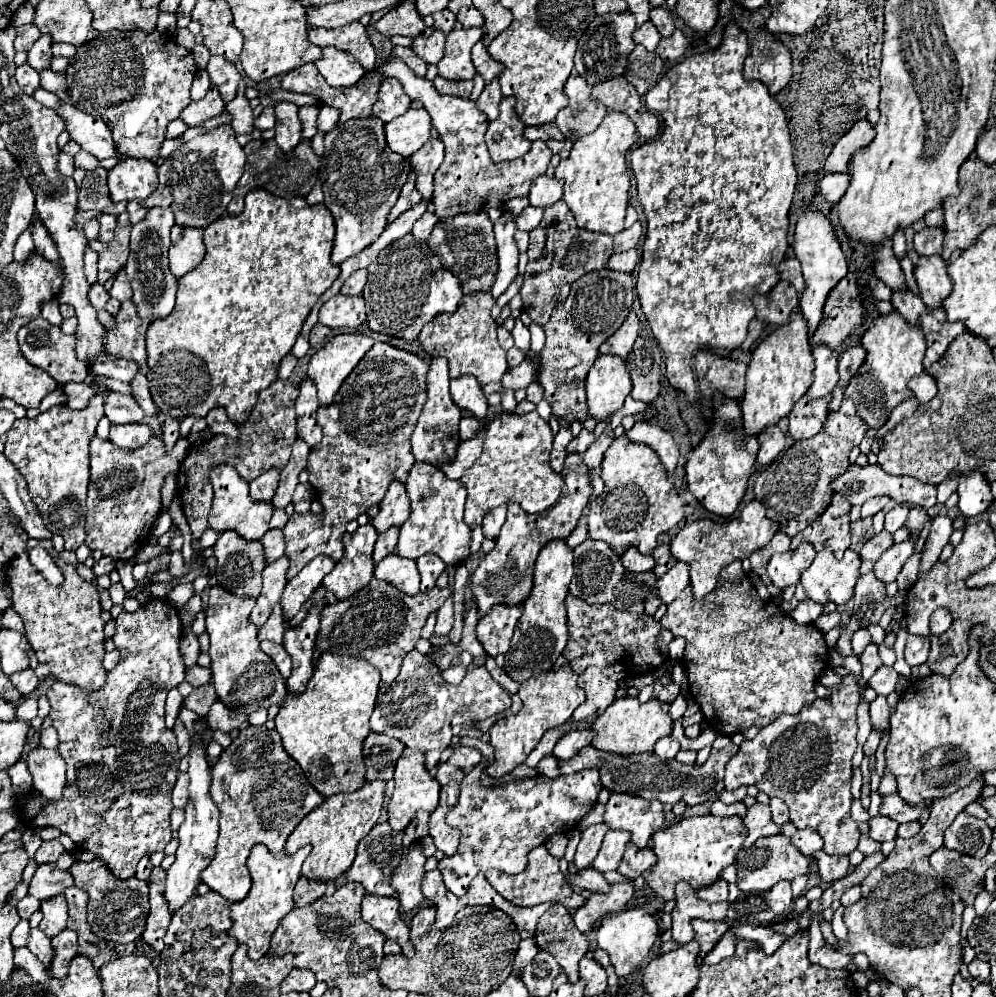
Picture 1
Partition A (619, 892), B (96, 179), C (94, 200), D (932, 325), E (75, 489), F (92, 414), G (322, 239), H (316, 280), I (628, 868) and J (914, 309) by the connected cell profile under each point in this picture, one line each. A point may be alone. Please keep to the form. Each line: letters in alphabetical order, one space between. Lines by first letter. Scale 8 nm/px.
A
B C
D
E F
G H
I
J

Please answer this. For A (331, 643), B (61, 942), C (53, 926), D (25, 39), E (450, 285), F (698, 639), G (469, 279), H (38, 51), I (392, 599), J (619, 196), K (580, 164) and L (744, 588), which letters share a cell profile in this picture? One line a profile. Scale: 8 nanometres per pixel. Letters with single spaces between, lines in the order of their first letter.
A I
B
C
D
E
F L
G
H
J K

